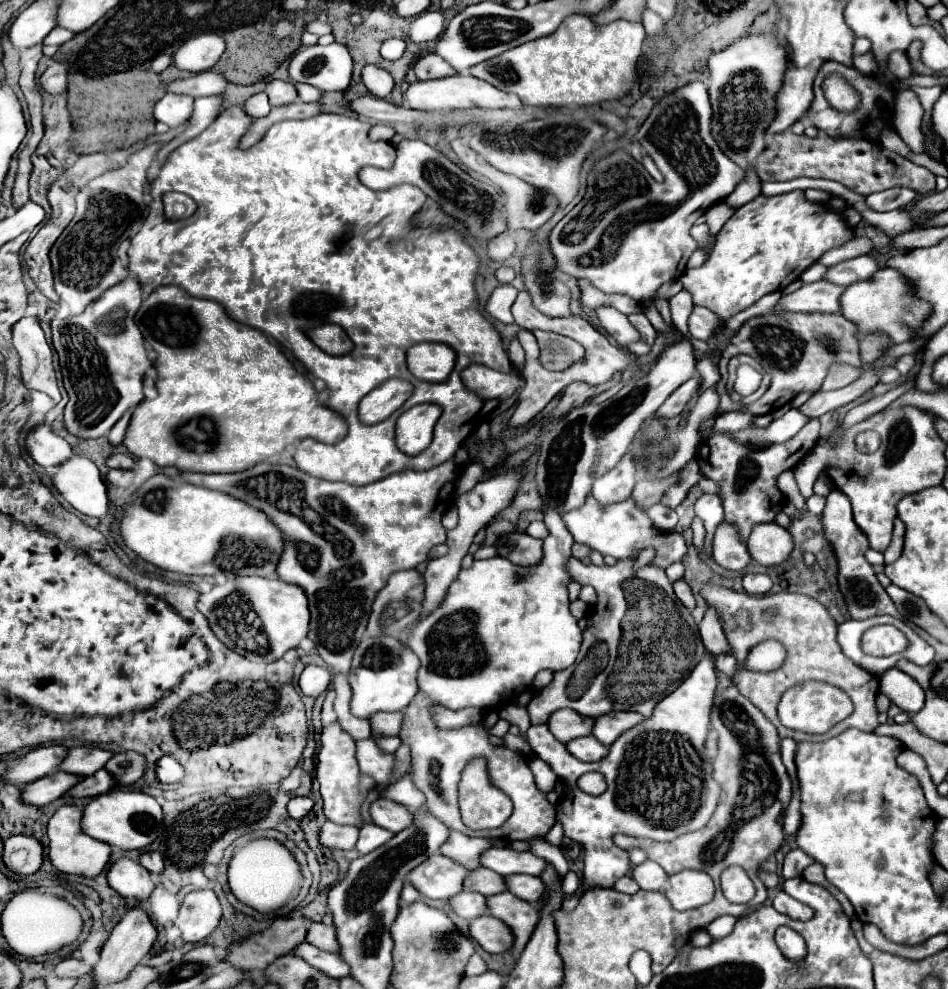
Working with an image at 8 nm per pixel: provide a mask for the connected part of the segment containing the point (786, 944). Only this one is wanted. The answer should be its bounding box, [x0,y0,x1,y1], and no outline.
[775,926,807,962]

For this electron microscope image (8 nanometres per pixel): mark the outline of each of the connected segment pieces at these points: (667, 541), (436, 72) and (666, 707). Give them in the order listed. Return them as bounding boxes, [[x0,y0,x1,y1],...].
[[563,496,687,570],[413,54,455,80],[527,658,719,886]]

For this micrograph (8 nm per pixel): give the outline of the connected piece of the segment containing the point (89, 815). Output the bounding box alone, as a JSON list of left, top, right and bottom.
[81,788,163,850]

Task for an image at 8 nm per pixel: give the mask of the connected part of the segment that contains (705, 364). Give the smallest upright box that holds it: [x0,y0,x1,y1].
[697,354,721,390]

